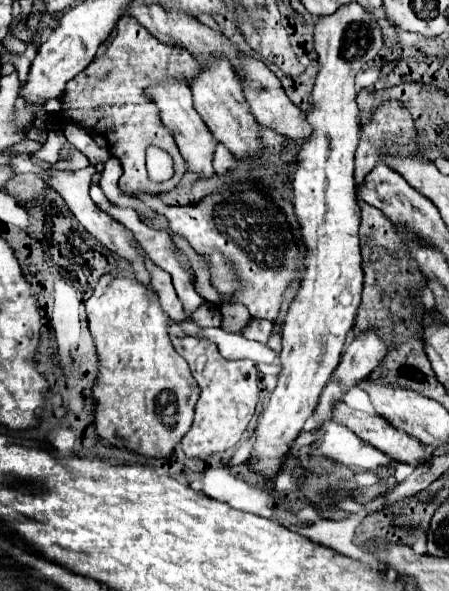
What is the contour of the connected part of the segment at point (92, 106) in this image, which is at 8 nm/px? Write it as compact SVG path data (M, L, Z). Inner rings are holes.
M122 16L118 22L120 22L120 30L116 32L106 54L96 56L84 72L80 72L76 78L68 82L66 92L60 98L62 102L60 126L64 124L64 120L76 122L88 132L92 130L102 134L108 140L108 144L116 148L112 150L112 154L120 160L124 168L120 176L122 192L130 194L134 190L148 190L152 194L162 196L164 192L172 190L180 182L180 178L186 172L186 166L178 152L174 136L164 128L158 106L146 94L146 88L160 82L162 78L172 78L172 76L190 86L194 82L194 76L198 76L200 72L200 64L186 50L172 48L158 42L134 18ZM150 144L160 146L162 150L168 150L168 154L174 158L176 174L168 182L162 182L162 184L150 182L146 174L144 150Z

